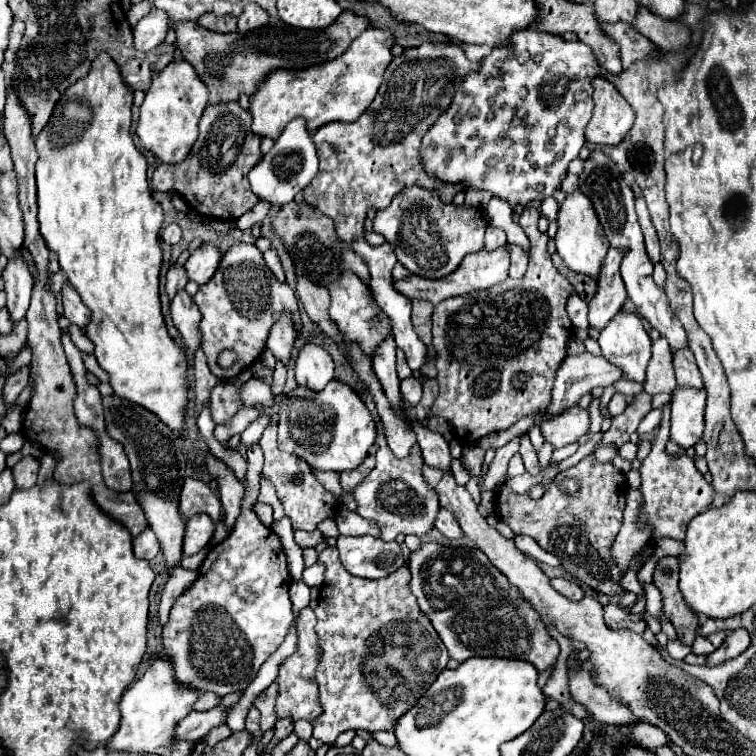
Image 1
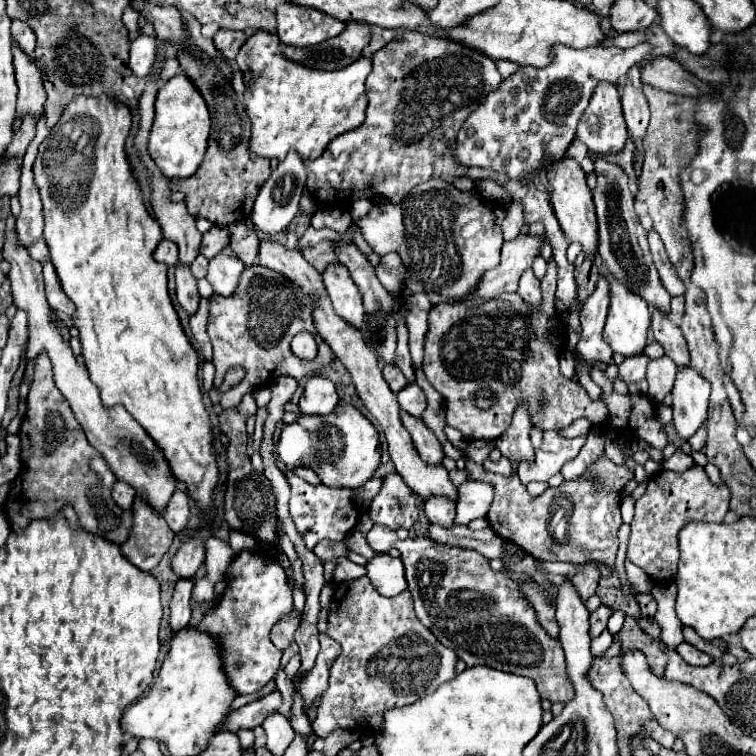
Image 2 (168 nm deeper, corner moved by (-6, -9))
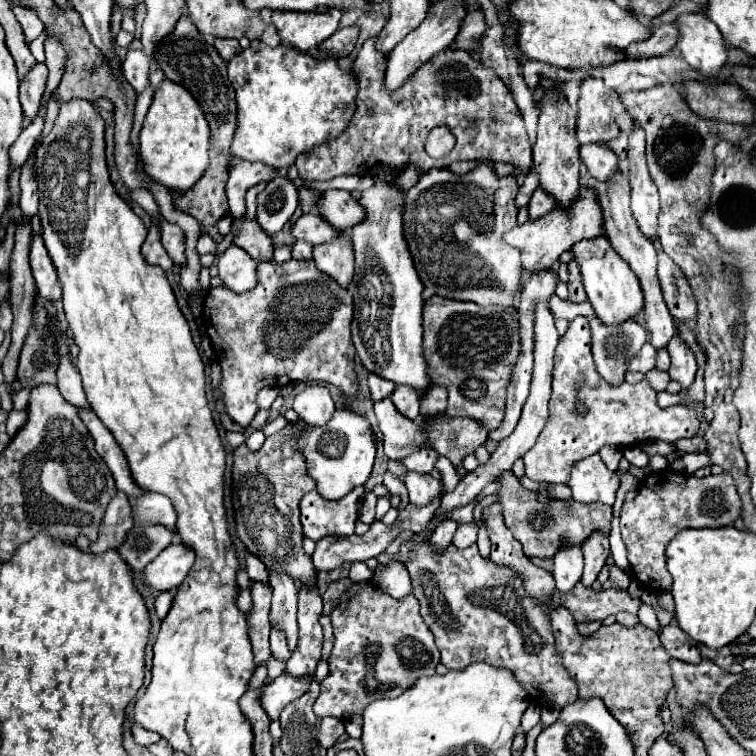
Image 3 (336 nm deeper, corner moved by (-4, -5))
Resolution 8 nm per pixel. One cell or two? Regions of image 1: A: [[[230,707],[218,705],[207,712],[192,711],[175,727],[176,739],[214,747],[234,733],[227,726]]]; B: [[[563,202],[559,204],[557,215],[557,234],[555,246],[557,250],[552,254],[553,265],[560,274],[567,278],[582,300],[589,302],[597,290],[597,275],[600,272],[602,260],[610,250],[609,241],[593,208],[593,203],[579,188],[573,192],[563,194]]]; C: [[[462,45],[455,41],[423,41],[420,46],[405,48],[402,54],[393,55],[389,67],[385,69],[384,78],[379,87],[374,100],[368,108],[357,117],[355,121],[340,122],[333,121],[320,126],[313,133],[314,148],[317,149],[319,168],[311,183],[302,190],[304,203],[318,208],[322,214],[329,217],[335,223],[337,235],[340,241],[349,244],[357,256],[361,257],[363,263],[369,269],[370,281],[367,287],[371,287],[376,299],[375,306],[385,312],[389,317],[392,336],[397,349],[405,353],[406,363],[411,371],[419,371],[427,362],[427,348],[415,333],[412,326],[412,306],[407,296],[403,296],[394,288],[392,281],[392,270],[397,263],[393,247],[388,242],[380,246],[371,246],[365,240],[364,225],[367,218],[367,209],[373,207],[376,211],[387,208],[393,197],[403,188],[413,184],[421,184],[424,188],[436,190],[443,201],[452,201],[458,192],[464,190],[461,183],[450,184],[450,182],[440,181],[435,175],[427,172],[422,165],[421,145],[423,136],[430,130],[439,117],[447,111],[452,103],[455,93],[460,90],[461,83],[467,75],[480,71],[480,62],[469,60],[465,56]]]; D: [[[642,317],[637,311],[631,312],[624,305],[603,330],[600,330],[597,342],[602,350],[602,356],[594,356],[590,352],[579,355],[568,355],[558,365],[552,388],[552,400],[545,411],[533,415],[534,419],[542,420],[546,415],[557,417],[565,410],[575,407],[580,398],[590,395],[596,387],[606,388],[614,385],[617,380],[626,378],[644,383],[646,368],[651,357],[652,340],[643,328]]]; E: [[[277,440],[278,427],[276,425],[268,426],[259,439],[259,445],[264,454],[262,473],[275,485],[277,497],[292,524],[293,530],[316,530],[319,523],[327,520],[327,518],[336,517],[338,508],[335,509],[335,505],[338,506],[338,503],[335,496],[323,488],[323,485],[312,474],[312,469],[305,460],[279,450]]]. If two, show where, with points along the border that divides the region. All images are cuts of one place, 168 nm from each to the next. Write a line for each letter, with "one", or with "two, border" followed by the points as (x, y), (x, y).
A: two, border (225, 723), (223, 722), (219, 726), (211, 728), (196, 741)
B: two, border (556, 251), (571, 269), (596, 278)
C: one
D: two, border (602, 354), (606, 359), (614, 363), (624, 376)
E: one

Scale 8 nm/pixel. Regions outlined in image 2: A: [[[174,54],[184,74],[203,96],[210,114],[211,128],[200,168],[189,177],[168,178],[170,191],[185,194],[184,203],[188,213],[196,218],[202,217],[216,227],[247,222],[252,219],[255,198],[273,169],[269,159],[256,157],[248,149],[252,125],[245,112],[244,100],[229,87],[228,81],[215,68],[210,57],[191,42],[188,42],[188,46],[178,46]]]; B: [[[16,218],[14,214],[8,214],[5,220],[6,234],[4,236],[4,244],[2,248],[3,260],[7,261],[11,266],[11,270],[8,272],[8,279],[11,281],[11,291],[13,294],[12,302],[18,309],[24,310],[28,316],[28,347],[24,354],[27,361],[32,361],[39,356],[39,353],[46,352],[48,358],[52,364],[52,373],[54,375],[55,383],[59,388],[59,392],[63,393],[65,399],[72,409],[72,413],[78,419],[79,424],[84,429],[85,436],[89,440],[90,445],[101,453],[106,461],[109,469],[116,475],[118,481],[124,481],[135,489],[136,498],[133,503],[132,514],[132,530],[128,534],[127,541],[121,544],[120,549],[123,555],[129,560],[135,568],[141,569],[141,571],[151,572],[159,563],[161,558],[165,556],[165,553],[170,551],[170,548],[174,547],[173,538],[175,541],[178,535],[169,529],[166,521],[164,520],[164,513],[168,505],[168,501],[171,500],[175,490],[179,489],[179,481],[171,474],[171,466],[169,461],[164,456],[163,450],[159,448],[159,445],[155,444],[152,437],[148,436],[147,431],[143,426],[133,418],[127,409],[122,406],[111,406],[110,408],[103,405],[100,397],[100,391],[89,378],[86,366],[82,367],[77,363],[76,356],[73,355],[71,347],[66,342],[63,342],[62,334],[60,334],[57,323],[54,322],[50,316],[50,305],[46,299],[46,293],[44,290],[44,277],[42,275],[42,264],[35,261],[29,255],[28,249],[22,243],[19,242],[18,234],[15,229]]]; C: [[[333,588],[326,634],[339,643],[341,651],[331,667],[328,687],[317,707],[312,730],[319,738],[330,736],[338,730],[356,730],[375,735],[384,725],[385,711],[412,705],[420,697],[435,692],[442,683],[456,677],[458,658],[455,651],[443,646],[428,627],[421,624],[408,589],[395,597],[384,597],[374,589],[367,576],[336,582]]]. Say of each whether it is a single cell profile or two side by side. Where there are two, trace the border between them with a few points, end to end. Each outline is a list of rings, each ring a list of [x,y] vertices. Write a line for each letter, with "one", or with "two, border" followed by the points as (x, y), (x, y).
A: one
B: two, border (136, 496), (138, 495), (163, 518)
C: one

